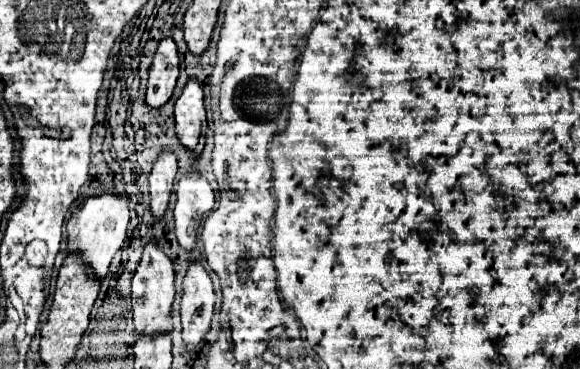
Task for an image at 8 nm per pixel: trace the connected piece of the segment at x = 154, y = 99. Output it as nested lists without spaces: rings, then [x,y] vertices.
[[[165,37],[165,39],[159,41],[153,63],[149,67],[149,81],[147,81],[145,101],[151,107],[161,107],[163,103],[167,103],[171,93],[173,93],[177,75],[179,75],[177,47],[175,47],[173,37]]]

